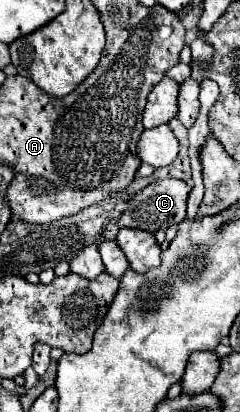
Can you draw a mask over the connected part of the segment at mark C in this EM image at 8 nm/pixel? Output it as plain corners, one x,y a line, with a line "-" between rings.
160,179
152,185
148,185
146,189
138,191
132,201
130,201
130,209
126,209
118,221
120,227
132,227
132,229
142,229
142,231
150,231
156,233
158,229
168,229
170,225
176,225
180,221
184,221
186,217
186,199
188,199
190,187
184,181
178,179

